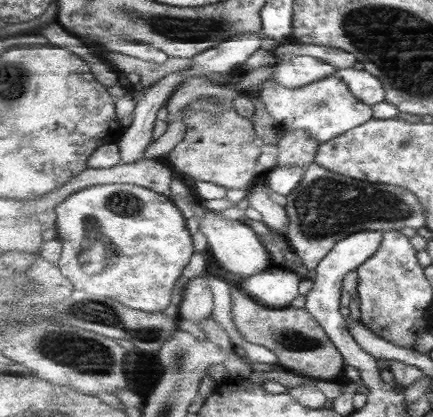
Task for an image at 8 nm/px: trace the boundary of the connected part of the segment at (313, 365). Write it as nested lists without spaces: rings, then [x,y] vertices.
[[[223,274],[223,278],[229,282],[232,293],[232,318],[235,327],[239,333],[249,343],[255,345],[262,345],[271,351],[274,351],[280,359],[279,365],[290,373],[307,376],[309,378],[317,378],[325,381],[341,381],[341,375],[345,371],[346,358],[339,351],[338,346],[331,341],[326,329],[309,313],[305,307],[295,308],[288,307],[283,309],[271,308],[269,306],[263,307],[255,298],[252,298],[248,293],[245,293],[237,283],[231,285],[231,281],[235,280],[233,277]]]

